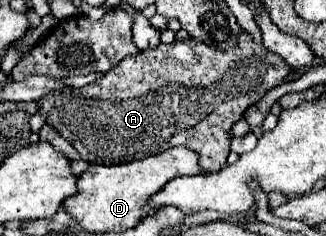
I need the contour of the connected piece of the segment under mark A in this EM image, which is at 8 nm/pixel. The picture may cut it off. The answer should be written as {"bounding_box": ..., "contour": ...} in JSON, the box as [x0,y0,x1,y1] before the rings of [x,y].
{"bounding_box":[37,31,289,173],"contour":[[[247,31],[239,35],[237,47],[231,51],[209,51],[205,43],[189,37],[169,45],[161,43],[155,49],[127,57],[99,81],[85,87],[63,87],[61,91],[51,91],[37,101],[37,113],[43,115],[45,123],[57,129],[59,135],[77,149],[81,159],[91,165],[129,163],[183,145],[199,153],[201,165],[207,173],[215,173],[227,165],[231,127],[243,117],[249,105],[259,101],[269,89],[285,83],[287,77],[289,67],[283,65],[275,53],[267,51],[263,45],[259,47]]]}

